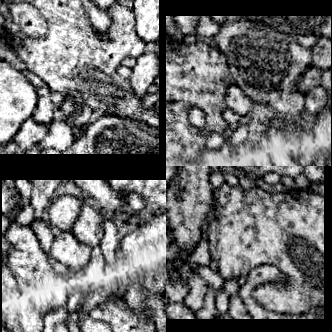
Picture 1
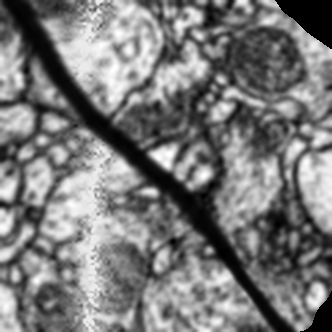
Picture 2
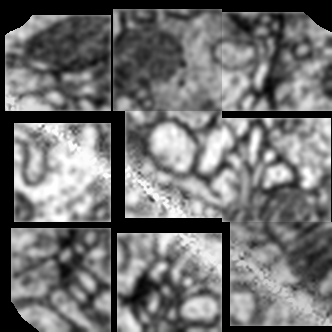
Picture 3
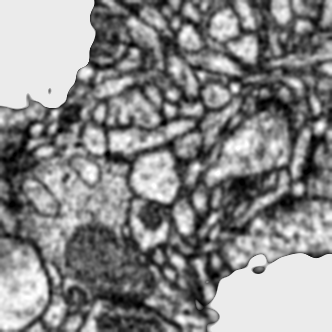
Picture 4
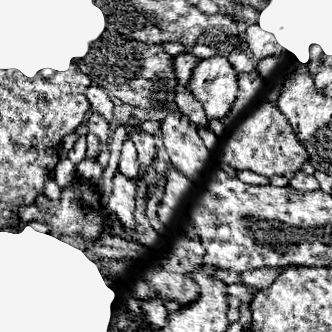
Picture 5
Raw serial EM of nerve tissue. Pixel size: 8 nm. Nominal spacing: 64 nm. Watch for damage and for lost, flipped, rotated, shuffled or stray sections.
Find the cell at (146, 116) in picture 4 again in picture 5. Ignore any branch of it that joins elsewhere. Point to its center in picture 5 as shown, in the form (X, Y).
(146, 146)

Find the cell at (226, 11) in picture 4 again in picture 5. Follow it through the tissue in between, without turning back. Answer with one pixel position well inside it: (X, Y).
(263, 42)

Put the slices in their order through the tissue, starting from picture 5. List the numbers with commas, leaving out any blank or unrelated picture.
5, 2, 1, 3, 4

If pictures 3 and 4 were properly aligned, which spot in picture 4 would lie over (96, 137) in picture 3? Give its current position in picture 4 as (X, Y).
(189, 250)

